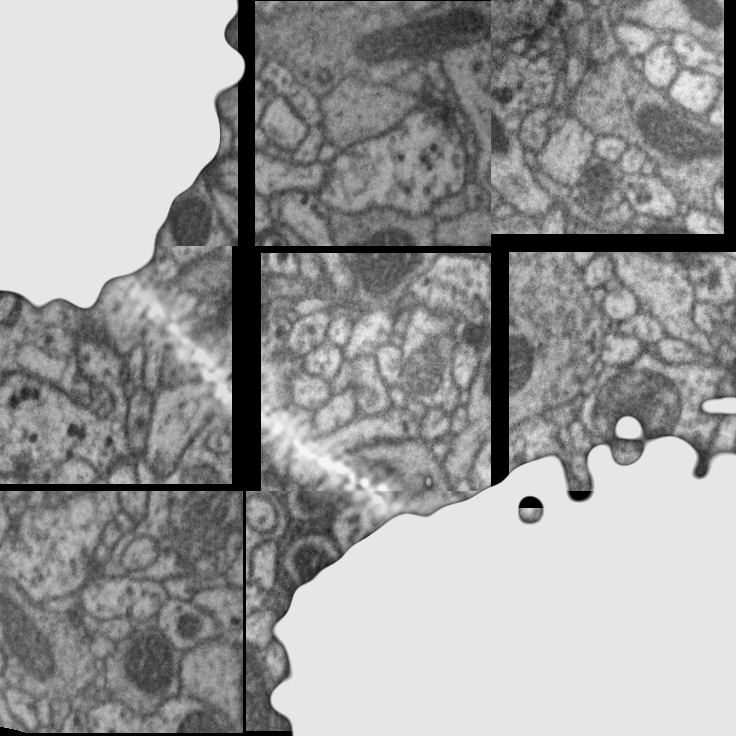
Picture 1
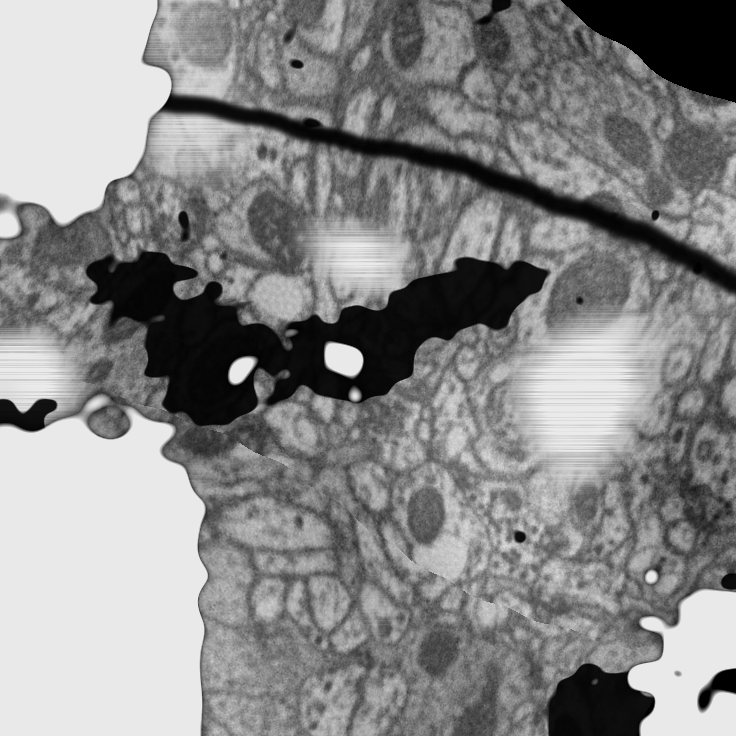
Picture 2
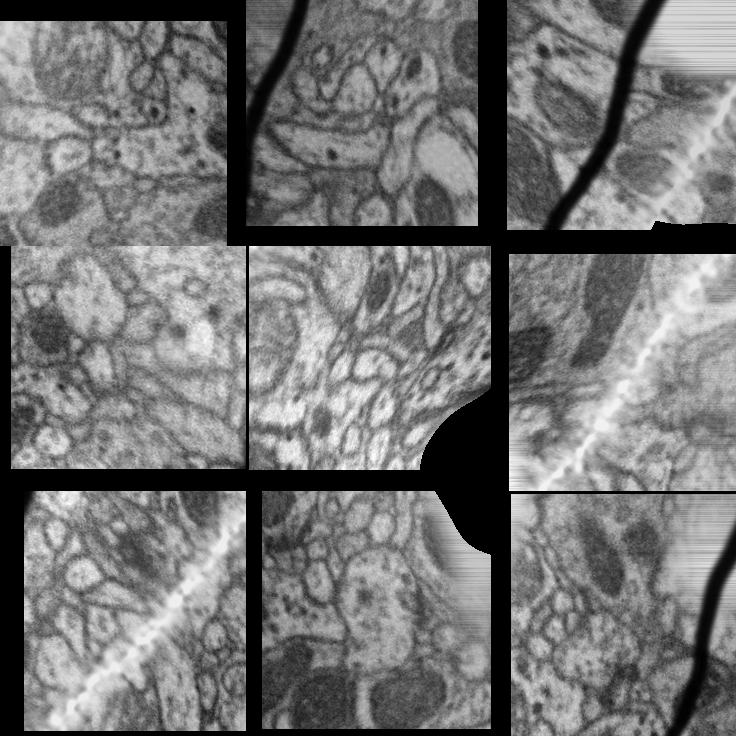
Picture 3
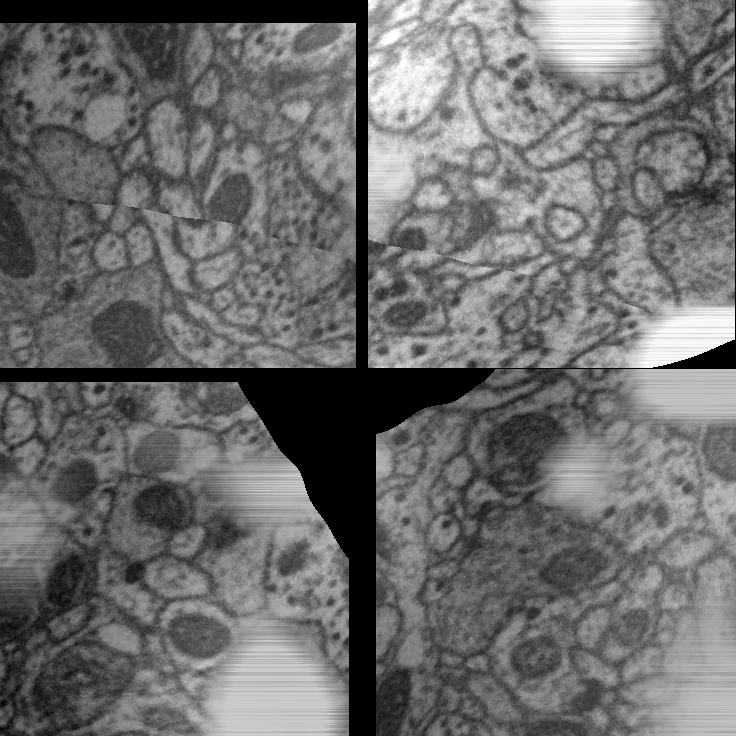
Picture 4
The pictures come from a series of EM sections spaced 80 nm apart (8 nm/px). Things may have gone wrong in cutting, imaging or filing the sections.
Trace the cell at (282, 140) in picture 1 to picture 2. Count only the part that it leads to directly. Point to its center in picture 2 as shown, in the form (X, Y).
(330, 602)

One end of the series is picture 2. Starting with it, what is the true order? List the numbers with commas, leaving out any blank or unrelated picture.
2, 3, 1, 4

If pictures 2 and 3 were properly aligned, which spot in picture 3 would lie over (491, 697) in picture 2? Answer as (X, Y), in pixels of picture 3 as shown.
(611, 319)

